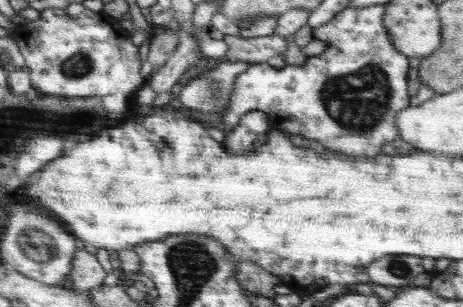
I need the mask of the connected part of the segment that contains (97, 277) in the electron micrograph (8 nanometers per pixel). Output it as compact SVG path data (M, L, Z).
M84 249L76 253L72 261L72 272L68 280L68 289L86 291L103 285L107 273L94 255Z

